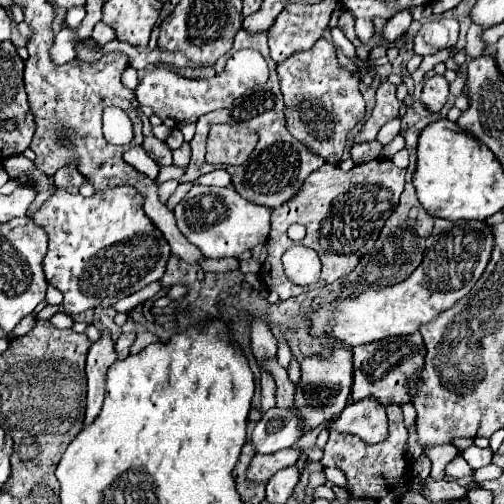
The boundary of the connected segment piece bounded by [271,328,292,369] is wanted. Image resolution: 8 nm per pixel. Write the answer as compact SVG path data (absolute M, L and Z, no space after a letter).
M274 328L271 329L271 332L278 342L277 360L283 368L287 369L288 364L292 359L292 353L289 349L287 341L282 337L280 329Z

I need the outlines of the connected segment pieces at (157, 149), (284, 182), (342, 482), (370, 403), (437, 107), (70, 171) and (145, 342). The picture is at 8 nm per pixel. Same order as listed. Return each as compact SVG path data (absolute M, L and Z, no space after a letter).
M144 124L142 132L144 132L144 144L142 144L142 146L146 146L146 148L154 154L158 166L168 166L168 164L172 164L172 150L170 150L170 146L150 134L150 124Z
M266 60L268 68L270 68L270 80L266 82L266 86L262 86L258 92L254 92L252 98L248 98L246 102L234 104L230 108L224 110L216 110L210 112L206 116L202 116L196 124L196 134L190 142L190 164L186 168L186 172L182 174L182 178L178 178L178 182L192 182L198 176L210 172L210 166L204 160L206 154L206 134L210 130L212 124L224 122L224 124L246 124L246 128L256 128L260 134L258 146L256 150L250 154L250 160L246 160L244 166L230 166L228 174L232 176L232 184L238 190L240 196L244 196L250 202L268 206L268 208L278 208L278 204L286 202L288 198L294 196L294 192L298 192L298 188L302 186L302 180L314 170L320 168L324 164L324 158L318 154L312 154L302 142L294 140L290 136L290 132L286 130L284 124L284 104L282 104L282 94L280 94L280 86L278 86L278 76L276 76L276 64L272 60Z
M327 467L324 469L327 480L335 486L344 487L346 486L346 478L341 470L336 468Z
M362 400L362 404L348 404L346 412L342 412L342 416L328 428L356 434L366 444L378 444L388 436L388 418L380 404L374 404L374 400Z
M432 76L426 84L424 84L424 90L418 98L430 112L440 112L442 106L446 104L448 100L448 84L444 80L444 76Z
M60 168L56 174L54 174L54 180L58 184L58 188L68 188L68 186L76 186L80 188L84 178L78 174L76 168Z
M149 331L140 332L137 334L134 346L132 346L132 354L138 354L138 352L142 352L142 350L144 350L144 348L146 348L149 344L156 343L158 341L160 341L160 339L154 333Z

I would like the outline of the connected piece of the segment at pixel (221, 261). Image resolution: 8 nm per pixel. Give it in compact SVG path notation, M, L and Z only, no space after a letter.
M204 258L198 264L204 270L216 270L216 272L230 272L230 270L238 268L238 260L236 258Z

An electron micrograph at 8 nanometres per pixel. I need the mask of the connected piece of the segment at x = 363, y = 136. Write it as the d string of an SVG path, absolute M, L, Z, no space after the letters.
M382 82L376 90L376 106L370 118L364 122L364 128L354 136L354 142L372 142L378 130L400 112L400 100L396 97L396 88L390 82Z

